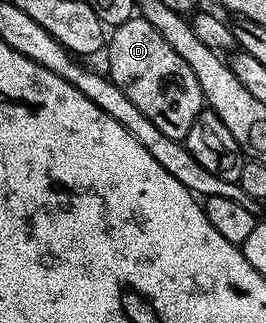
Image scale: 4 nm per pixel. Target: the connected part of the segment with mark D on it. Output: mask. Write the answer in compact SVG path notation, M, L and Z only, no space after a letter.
M133 17L110 32L109 42L105 47L106 55L109 78L120 87L125 97L133 101L141 113L167 137L178 141L186 140L189 129L193 129L193 121L197 121L197 117L205 110L205 100L197 77L193 77L193 69L189 69L189 65L185 65L185 61L177 57L173 45L169 45L169 41L165 41L165 37L161 37L161 33L153 29L149 21Z

